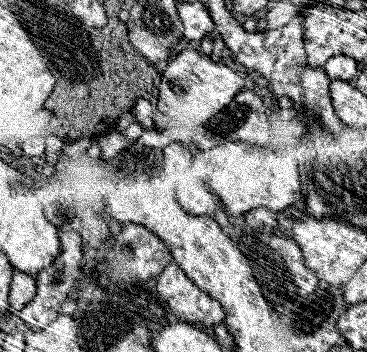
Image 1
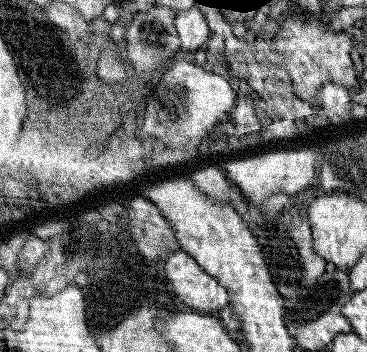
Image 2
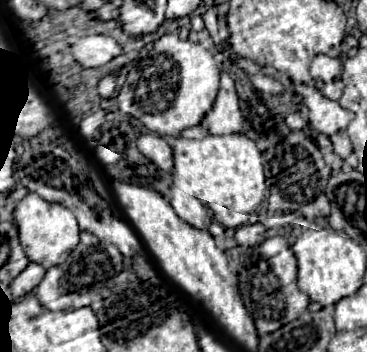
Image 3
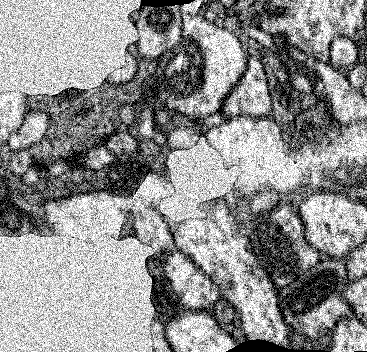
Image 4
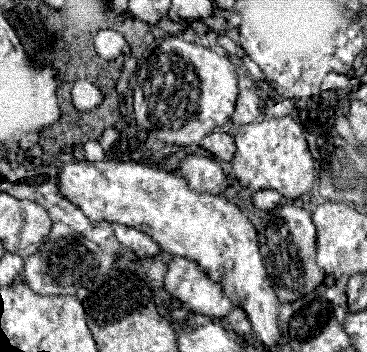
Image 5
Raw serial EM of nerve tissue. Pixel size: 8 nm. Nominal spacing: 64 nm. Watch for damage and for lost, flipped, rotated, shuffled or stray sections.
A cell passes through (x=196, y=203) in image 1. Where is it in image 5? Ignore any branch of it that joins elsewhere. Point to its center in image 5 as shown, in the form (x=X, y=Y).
(x=206, y=176)

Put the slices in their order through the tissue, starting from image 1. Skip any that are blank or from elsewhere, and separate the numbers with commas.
1, 2, 4, 3, 5

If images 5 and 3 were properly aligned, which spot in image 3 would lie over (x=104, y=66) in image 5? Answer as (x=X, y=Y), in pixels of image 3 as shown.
(x=86, y=67)

